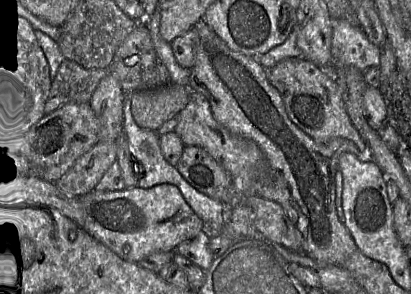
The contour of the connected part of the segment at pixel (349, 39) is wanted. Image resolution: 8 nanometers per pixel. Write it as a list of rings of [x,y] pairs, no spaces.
[[[331,20],[331,55],[337,65],[354,66],[360,71],[380,66],[380,48],[371,43],[360,26],[345,20]]]

